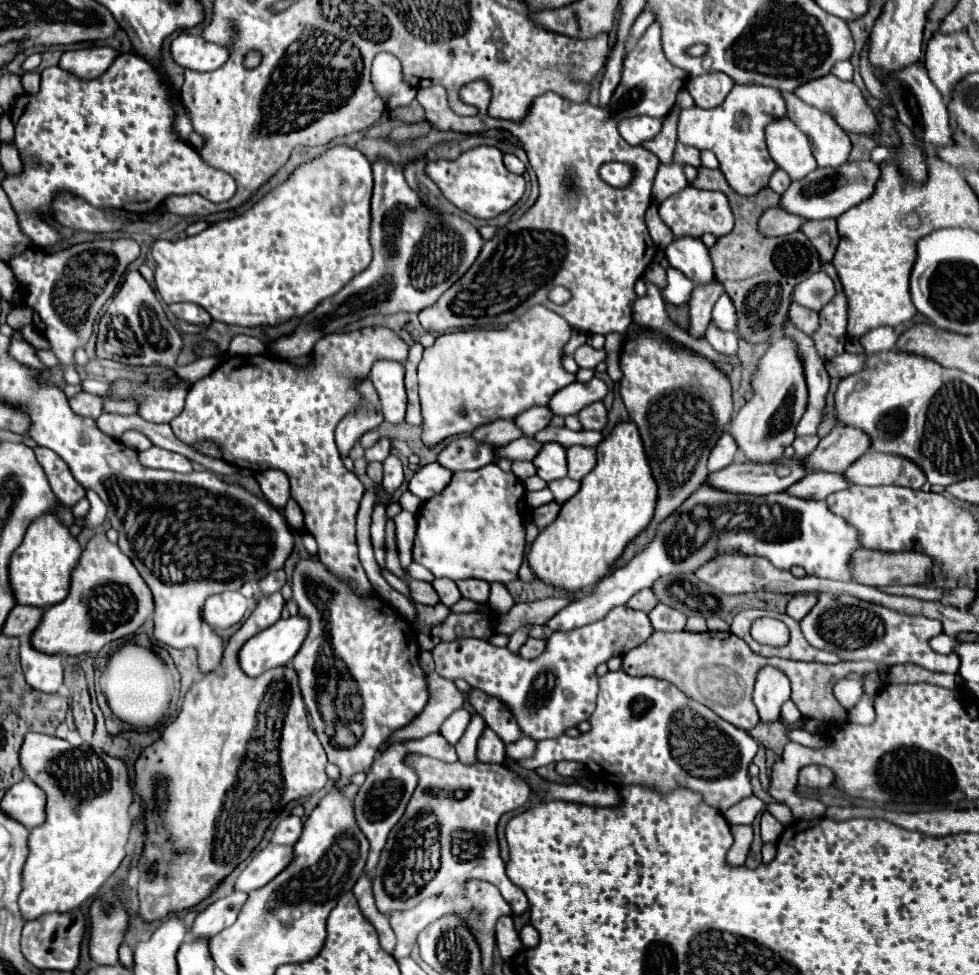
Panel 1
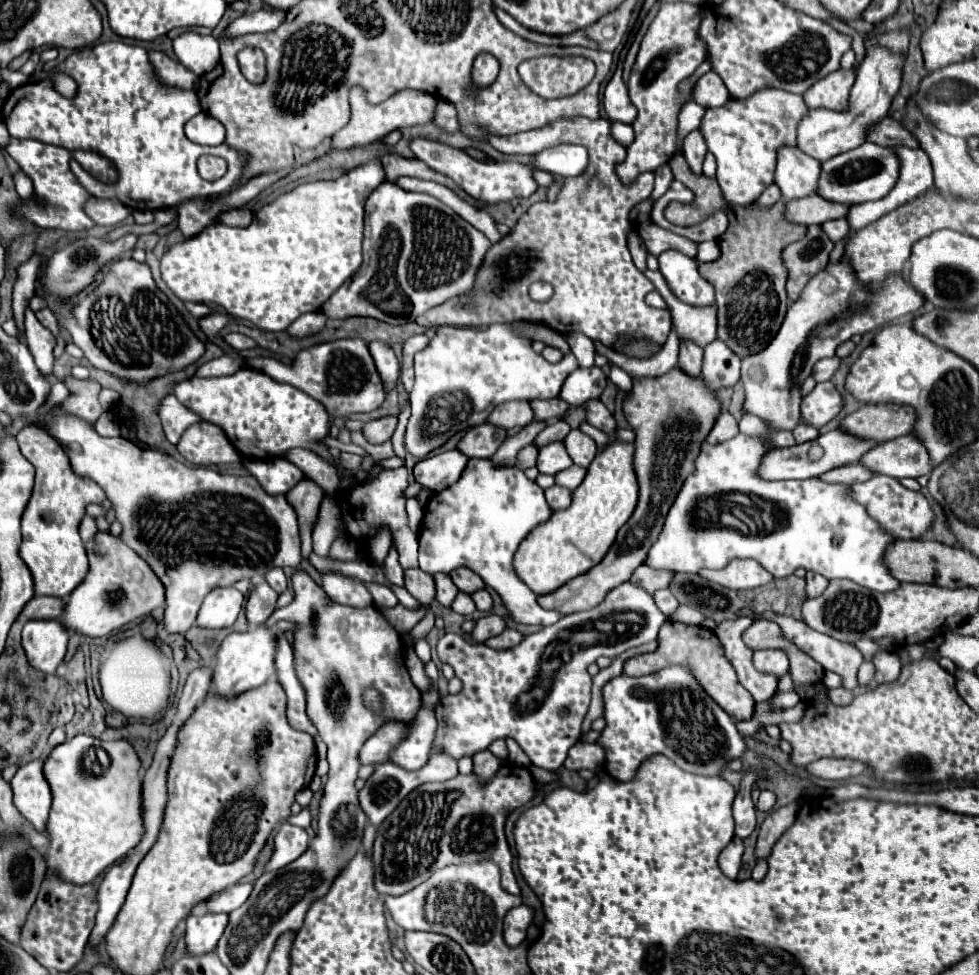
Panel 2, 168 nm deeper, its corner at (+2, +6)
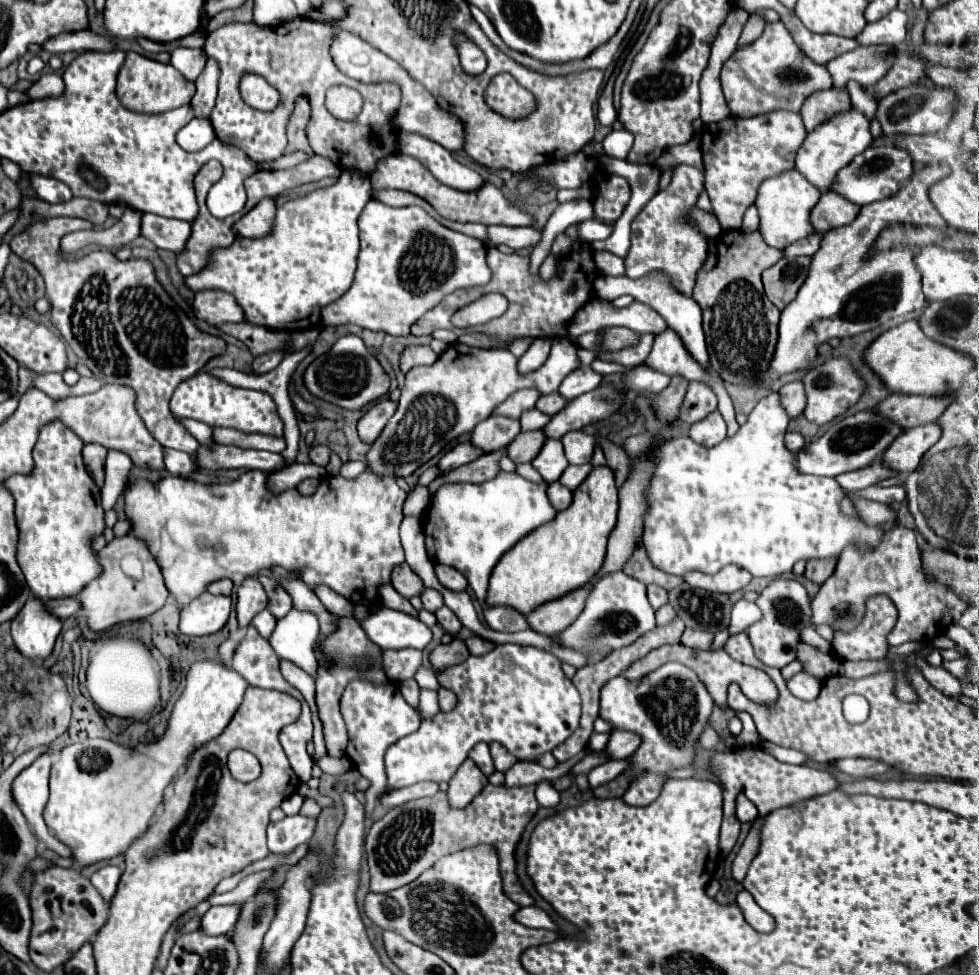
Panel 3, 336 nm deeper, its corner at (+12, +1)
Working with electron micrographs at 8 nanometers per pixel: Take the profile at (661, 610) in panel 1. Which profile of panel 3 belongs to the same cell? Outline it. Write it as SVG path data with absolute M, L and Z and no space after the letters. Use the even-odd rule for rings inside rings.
M648 585L648 599L650 599L652 607L658 609L664 603L668 603L668 593L660 585Z

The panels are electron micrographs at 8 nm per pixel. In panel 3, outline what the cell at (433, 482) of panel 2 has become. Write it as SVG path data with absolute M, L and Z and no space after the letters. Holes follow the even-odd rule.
M460 443L460 445L456 445L452 451L448 451L448 453L440 459L438 467L442 469L442 473L446 473L448 469L452 471L452 469L464 465L464 463L470 463L470 461L482 457L482 455L486 455L486 451L474 447L472 443Z

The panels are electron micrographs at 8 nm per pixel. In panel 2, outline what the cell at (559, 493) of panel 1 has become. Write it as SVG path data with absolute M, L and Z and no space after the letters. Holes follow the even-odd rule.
M570 466L562 472L558 472L554 478L556 478L556 484L562 486L562 488L568 488L568 490L574 490L580 486L580 482L584 480L586 476L586 468L580 468L580 466Z

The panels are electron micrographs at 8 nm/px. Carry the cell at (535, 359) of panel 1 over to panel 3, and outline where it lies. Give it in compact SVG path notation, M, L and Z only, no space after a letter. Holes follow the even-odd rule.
M554 338L552 341L550 354L544 365L532 373L526 373L526 375L518 375L516 357L510 351L504 351L504 349L468 349L466 353L460 353L456 359L452 359L450 357L452 345L440 355L440 359L434 365L414 367L412 371L408 371L396 413L392 415L392 419L386 423L384 431L378 435L378 439L370 445L370 451L366 453L368 469L376 477L410 477L420 465L424 465L426 461L436 457L446 447L446 443L450 443L458 435L470 433L480 421L488 419L492 415L492 411L514 391L524 389L524 387L536 387L544 395L558 391L558 385L562 383L562 379L580 367L580 359L577 356L577 345L569 339Z

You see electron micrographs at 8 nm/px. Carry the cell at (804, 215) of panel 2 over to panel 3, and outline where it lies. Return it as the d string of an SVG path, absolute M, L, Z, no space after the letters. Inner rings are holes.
M824 193L816 207L812 209L812 225L818 229L818 233L826 233L828 229L848 225L856 219L860 207L856 203L850 203L842 195L836 193Z

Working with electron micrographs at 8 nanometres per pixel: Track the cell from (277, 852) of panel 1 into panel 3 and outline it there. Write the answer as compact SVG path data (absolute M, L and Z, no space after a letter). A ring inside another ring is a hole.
M284 817L268 825L268 849L272 853L290 853L300 843L308 843L316 829L316 817Z

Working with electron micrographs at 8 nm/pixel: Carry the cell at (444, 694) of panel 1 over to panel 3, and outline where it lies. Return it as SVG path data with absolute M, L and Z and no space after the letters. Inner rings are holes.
M328 755L320 757L316 763L318 763L318 767L320 767L324 773L336 775L336 777L344 775L344 773L350 769L350 761L348 761L348 759L334 759L334 757L328 757Z

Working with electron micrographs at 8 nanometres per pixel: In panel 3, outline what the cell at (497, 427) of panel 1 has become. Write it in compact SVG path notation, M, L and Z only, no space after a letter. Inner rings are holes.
M520 389L516 393L512 393L496 411L494 415L516 415L520 417L522 411L526 409L532 409L536 405L540 397L540 391L538 389Z

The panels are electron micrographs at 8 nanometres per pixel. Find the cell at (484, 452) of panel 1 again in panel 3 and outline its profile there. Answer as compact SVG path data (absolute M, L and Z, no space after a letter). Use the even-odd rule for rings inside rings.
M492 415L476 425L476 429L472 431L472 443L474 447L480 447L484 451L498 451L502 447L508 447L518 433L520 433L518 419Z

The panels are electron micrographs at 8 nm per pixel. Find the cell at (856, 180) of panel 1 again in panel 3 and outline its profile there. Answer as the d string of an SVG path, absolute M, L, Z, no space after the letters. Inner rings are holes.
M888 145L888 147L870 147L868 151L860 153L844 171L840 171L832 191L844 195L848 201L856 205L868 205L880 201L884 197L892 197L900 191L900 187L912 177L912 157L906 149Z

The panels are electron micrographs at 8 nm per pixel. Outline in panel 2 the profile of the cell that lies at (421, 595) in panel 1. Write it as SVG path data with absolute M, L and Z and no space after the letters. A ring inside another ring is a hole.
M410 568L404 572L404 580L406 580L406 590L422 604L422 606L430 606L434 596L436 596L436 588L434 588L434 578L432 574L422 572L420 568Z

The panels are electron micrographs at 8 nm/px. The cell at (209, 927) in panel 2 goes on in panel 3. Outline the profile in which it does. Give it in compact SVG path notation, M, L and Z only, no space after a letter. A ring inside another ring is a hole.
M220 905L220 907L210 907L206 915L202 917L202 927L210 935L222 935L234 929L238 917L240 917L240 907L242 905Z

